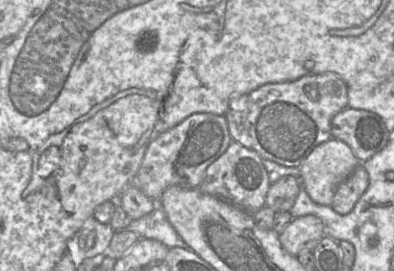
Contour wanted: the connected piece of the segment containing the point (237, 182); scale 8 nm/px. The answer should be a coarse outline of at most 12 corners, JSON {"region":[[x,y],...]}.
{"region":[[232,140],[198,189],[254,214],[270,185],[264,159]]}

